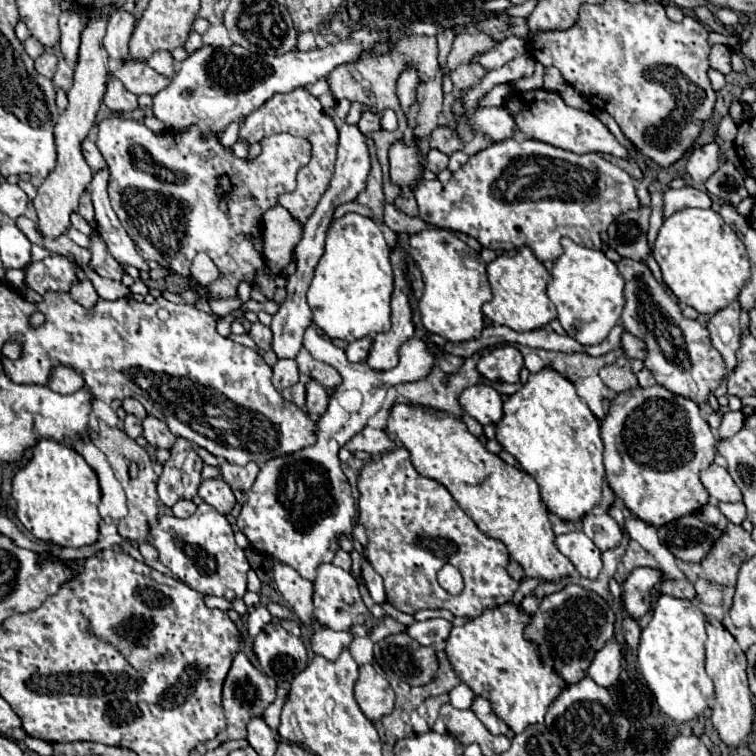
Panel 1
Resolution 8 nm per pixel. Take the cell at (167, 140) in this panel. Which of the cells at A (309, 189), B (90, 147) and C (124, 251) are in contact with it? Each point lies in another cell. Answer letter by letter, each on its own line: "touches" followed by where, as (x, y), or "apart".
A: touches (290, 134)
B: touches (101, 152)
C: touches (119, 219)

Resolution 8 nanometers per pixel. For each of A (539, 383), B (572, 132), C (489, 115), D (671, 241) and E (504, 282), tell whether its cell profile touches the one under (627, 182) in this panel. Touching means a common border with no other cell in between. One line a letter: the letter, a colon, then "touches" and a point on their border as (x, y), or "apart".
A: apart
B: touches (563, 148)
C: touches (503, 140)
D: apart
E: touches (529, 248)

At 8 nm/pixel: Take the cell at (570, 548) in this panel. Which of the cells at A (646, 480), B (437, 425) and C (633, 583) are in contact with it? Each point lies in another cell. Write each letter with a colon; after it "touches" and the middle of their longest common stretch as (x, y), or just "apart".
A: apart
B: touches (564, 555)
C: apart

